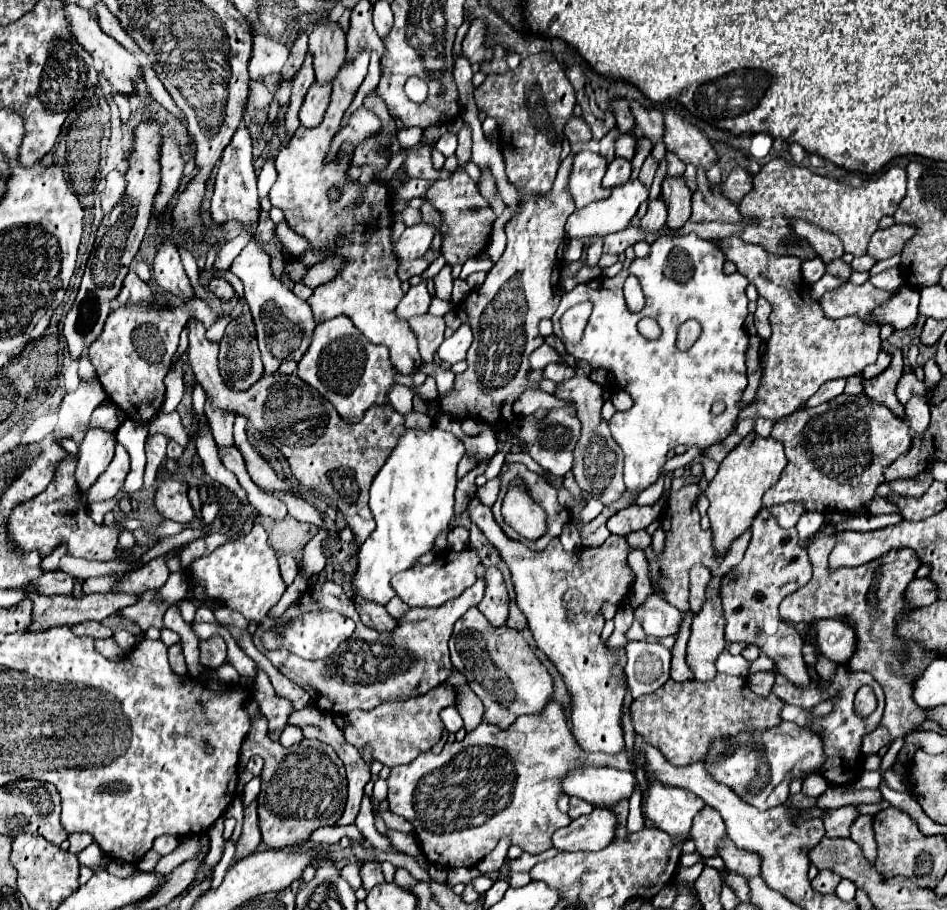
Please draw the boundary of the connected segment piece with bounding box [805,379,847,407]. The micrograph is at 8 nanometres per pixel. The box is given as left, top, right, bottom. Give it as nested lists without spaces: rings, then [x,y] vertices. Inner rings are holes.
[[[833,379],[833,381],[827,381],[825,385],[821,385],[821,389],[819,389],[805,405],[807,405],[807,407],[815,407],[815,405],[819,405],[819,403],[831,401],[833,397],[837,397],[837,395],[843,393],[845,383],[847,383],[845,379]]]

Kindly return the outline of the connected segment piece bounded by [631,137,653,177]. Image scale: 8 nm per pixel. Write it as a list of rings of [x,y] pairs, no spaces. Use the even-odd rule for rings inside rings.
[[[639,137],[637,145],[635,145],[635,155],[633,155],[633,159],[631,159],[631,165],[633,165],[631,177],[637,177],[637,175],[639,175],[639,169],[641,169],[641,165],[643,165],[645,157],[651,153],[651,149],[653,149],[653,143],[649,143],[649,137]]]

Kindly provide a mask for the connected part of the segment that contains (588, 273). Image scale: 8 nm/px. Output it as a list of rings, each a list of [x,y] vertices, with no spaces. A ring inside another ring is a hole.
[[[583,265],[583,267],[577,272],[576,279],[579,284],[585,283],[599,277],[602,272],[603,270],[599,266],[589,267],[587,265]]]

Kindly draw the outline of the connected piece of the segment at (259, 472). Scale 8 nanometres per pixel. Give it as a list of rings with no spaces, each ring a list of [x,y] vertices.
[[[237,417],[235,419],[235,433],[233,433],[233,437],[235,437],[235,443],[237,443],[241,455],[243,455],[245,463],[247,463],[247,471],[249,471],[253,483],[257,487],[261,487],[265,493],[267,491],[291,491],[293,493],[291,483],[279,479],[275,475],[275,471],[269,467],[267,459],[263,459],[259,455],[259,451],[253,449],[253,445],[249,441],[245,441],[247,439],[245,425],[247,425],[247,419],[245,417]]]

